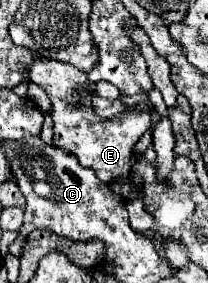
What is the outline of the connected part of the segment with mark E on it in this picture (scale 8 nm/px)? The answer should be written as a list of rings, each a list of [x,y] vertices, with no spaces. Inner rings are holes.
[[[38,57],[30,65],[30,81],[40,85],[52,101],[52,121],[54,121],[54,143],[64,151],[78,157],[82,167],[94,169],[98,179],[104,183],[126,179],[132,167],[132,147],[138,143],[142,133],[150,129],[150,113],[132,111],[124,117],[102,121],[92,111],[88,75],[78,71],[68,63]]]

